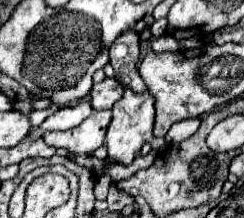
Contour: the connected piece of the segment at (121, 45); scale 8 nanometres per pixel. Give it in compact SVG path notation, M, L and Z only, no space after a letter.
M130 31L118 37L110 47L110 64L116 71L118 81L130 87L134 93L146 93L146 85L138 73L138 59L140 59L140 37L138 33Z

